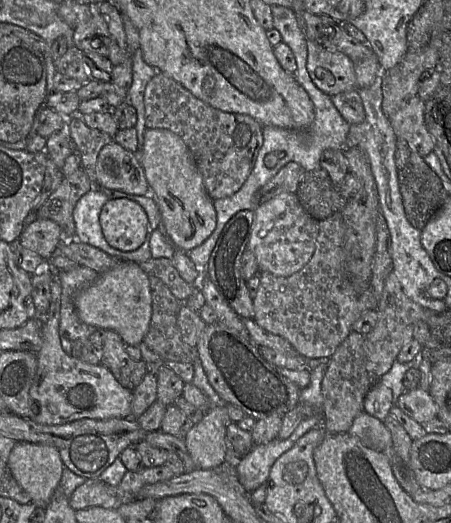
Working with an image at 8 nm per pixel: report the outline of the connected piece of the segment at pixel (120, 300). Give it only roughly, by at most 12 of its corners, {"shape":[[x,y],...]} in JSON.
{"shape":[[122,260],[75,300],[87,325],[138,346],[152,316],[149,275]]}

